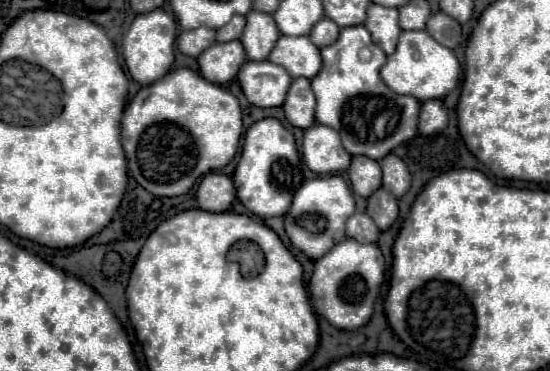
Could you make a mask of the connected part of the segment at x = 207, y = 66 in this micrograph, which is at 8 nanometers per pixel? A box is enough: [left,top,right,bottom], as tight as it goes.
[198,40,246,84]

